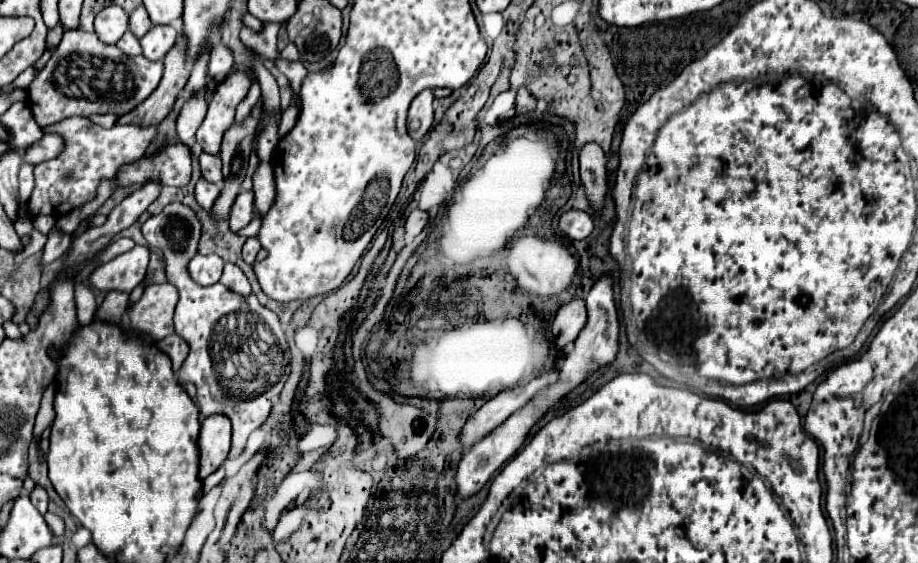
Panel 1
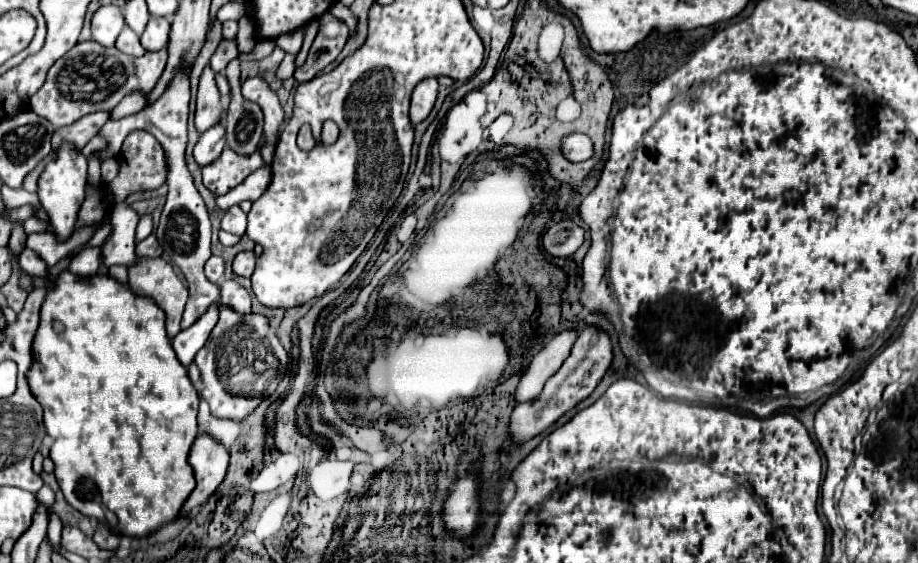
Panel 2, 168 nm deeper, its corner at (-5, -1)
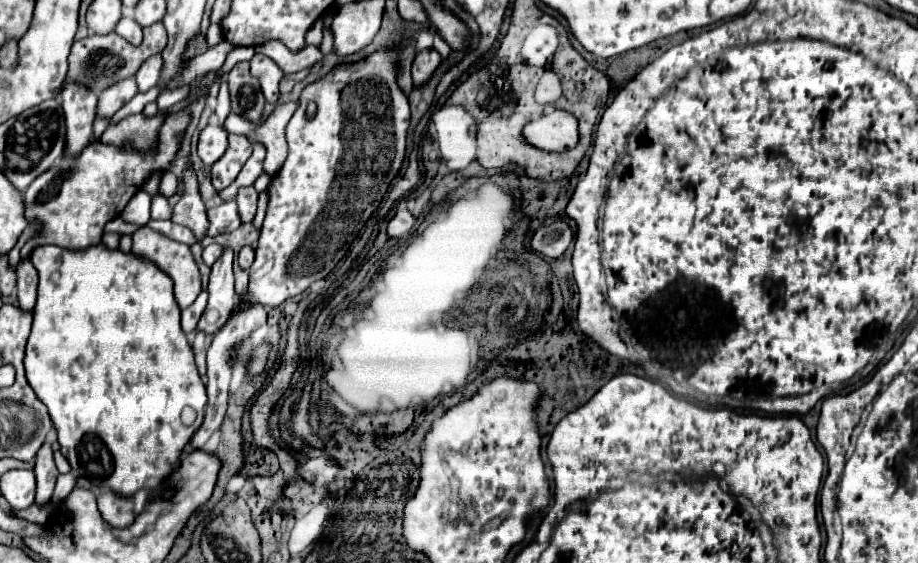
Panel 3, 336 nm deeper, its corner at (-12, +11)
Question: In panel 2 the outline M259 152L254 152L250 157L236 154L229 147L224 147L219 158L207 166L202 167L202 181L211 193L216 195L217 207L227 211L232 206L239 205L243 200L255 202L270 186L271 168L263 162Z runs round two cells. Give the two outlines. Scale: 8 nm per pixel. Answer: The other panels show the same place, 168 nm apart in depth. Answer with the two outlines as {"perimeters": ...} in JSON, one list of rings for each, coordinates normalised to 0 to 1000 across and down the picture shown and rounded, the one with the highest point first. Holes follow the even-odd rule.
{"perimeters":[[[[244,261],[239,281],[220,297],[221,327],[234,346],[245,345],[265,323],[271,309],[289,297],[286,286],[282,270],[266,279]]],[[[294,293],[283,297],[282,302],[271,309],[260,329],[249,337],[249,341],[235,346],[236,368],[247,375],[253,366],[260,364],[265,355],[278,359],[289,341],[291,330],[294,330],[295,298]]]]}

